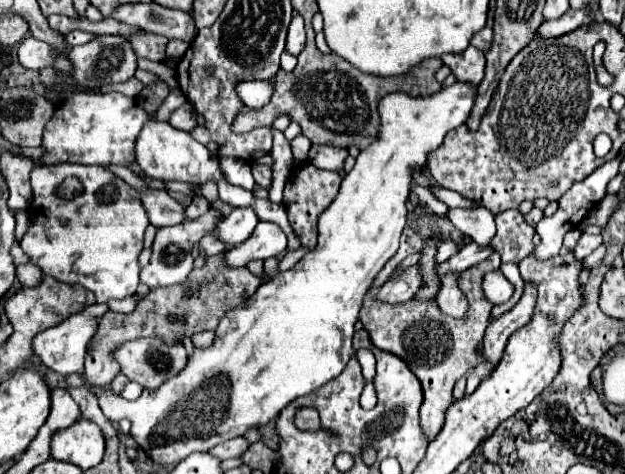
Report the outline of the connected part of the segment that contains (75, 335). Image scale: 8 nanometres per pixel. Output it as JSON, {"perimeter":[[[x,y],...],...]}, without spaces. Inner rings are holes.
{"perimeter":[[[92,304],[92,306],[86,306],[84,310],[72,314],[70,318],[66,318],[66,322],[60,322],[58,326],[48,328],[48,330],[36,334],[36,338],[34,338],[34,342],[32,342],[34,354],[36,354],[48,368],[52,368],[52,370],[58,372],[58,374],[70,374],[70,372],[82,374],[85,382],[84,387],[88,388],[93,394],[96,394],[97,387],[92,386],[92,384],[88,382],[82,370],[84,370],[84,356],[86,356],[90,338],[94,338],[94,334],[98,332],[98,320],[100,320],[106,312],[108,312],[108,306],[106,306],[106,304]]]}

